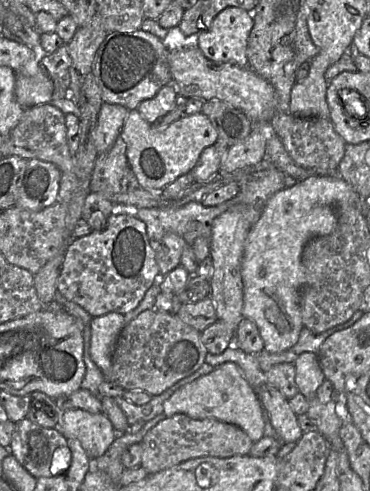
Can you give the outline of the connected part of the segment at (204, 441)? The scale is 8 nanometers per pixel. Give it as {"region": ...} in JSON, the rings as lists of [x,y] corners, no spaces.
{"region":[[[175,414],[150,429],[140,444],[143,448],[141,467],[148,474],[153,474],[195,458],[246,456],[254,443],[235,425],[216,419],[194,419],[185,414]]]}

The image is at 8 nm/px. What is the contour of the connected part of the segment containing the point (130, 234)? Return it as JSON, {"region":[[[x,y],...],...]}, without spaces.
{"region":[[[116,210],[108,217],[104,230],[71,239],[58,277],[57,292],[81,306],[92,318],[111,312],[125,315],[140,304],[160,276],[145,223],[127,210]]]}

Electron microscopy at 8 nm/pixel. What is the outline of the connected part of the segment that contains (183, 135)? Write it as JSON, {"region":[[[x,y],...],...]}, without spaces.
{"region":[[[130,110],[120,134],[127,145],[127,160],[139,184],[151,191],[161,191],[179,176],[189,173],[203,150],[213,145],[218,133],[203,113],[184,114],[163,130],[155,130],[138,110]]]}

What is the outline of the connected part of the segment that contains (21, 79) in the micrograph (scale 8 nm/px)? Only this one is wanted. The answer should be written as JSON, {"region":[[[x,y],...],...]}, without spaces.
{"region":[[[36,60],[28,61],[16,73],[15,98],[24,109],[49,103],[54,90],[52,78]]]}

